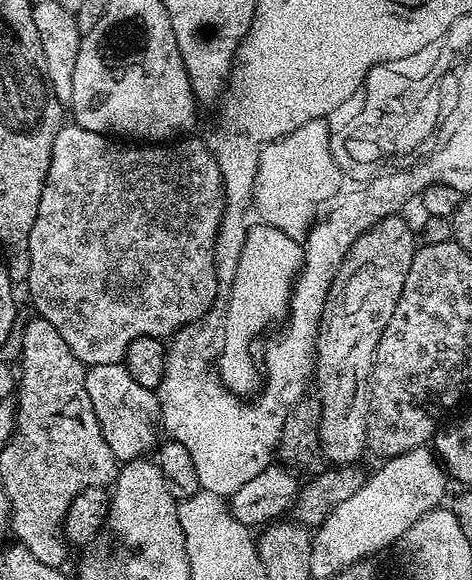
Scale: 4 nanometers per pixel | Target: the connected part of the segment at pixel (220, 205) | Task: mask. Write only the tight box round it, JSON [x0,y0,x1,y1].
[30,123,226,364]

